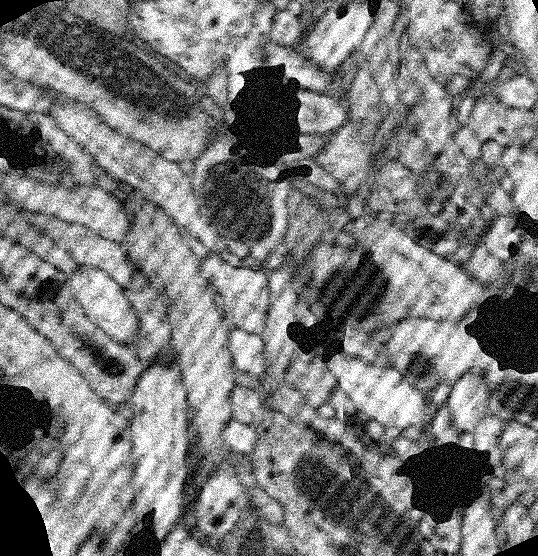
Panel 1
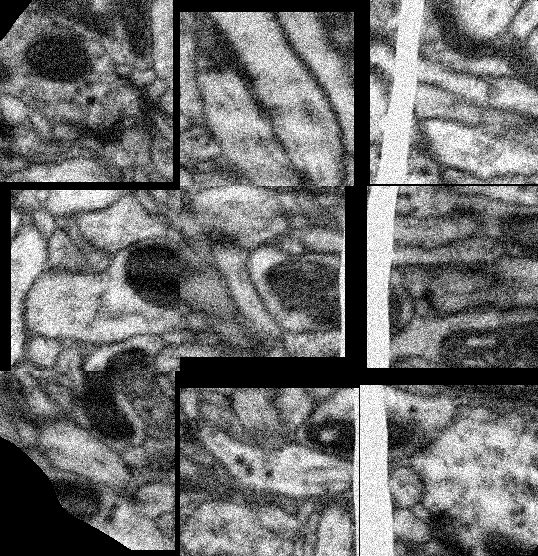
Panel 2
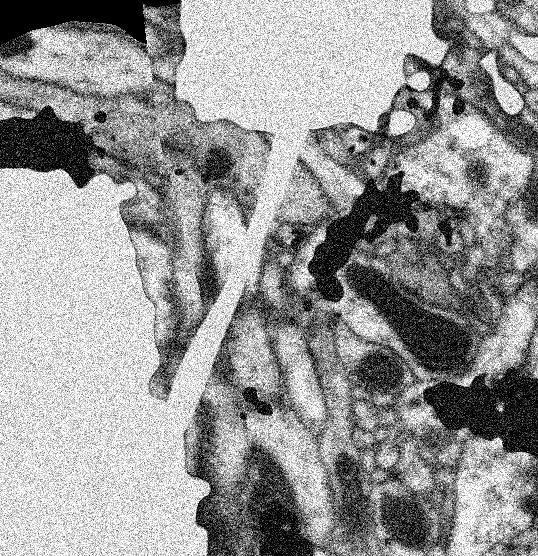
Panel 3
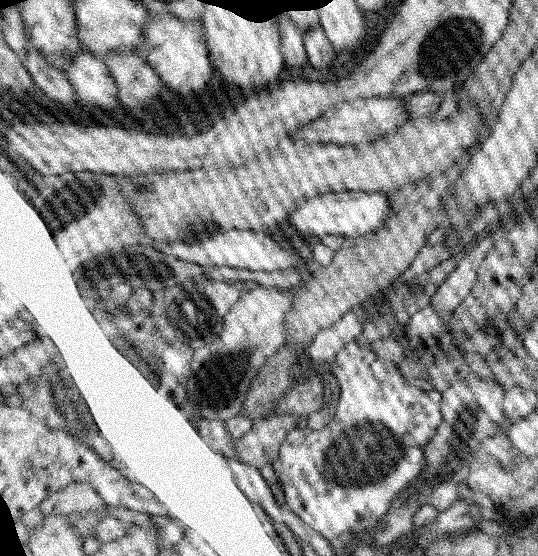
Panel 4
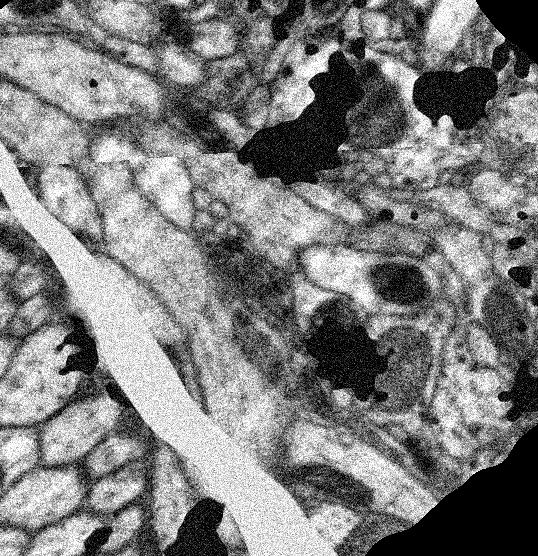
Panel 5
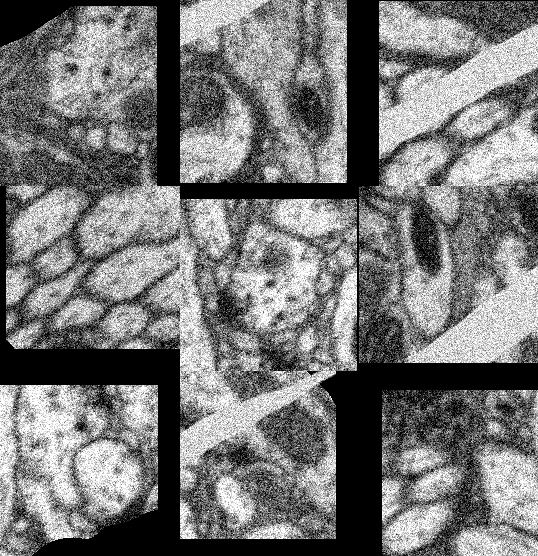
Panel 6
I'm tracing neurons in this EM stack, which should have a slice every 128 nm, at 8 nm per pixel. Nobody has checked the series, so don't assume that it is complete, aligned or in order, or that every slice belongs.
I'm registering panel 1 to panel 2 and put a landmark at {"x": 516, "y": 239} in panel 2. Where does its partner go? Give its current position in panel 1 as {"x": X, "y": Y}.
{"x": 80, "y": 179}

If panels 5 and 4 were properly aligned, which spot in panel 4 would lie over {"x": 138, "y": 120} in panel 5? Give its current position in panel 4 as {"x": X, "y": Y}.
{"x": 422, "y": 241}

